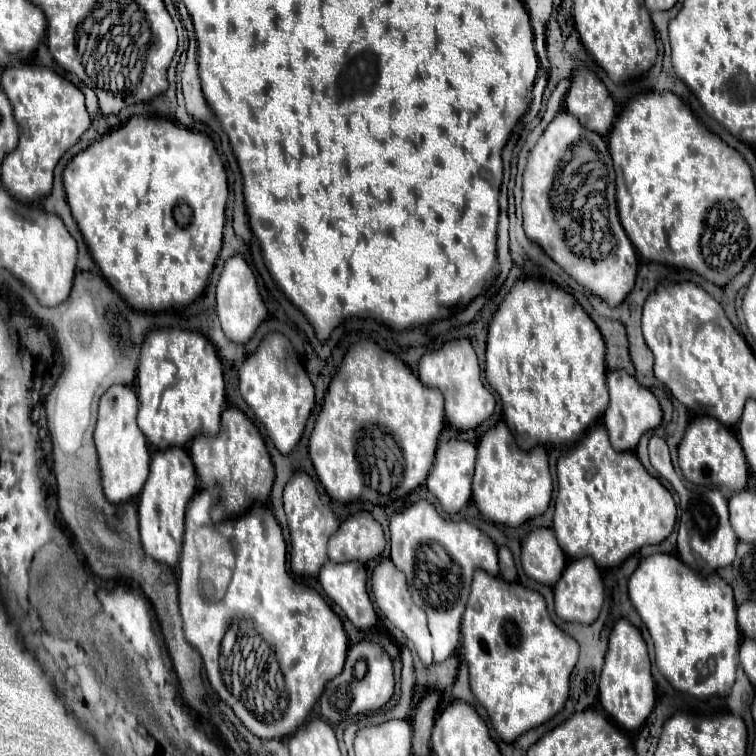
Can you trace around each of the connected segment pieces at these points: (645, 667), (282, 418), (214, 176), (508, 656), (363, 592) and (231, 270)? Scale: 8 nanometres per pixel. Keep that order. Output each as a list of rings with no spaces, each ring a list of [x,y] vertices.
[[[619,620],[609,636],[609,650],[599,680],[599,702],[603,710],[625,730],[637,730],[655,706],[655,682],[651,676],[647,644],[639,630],[627,620]]]
[[[267,334],[259,348],[245,358],[239,372],[239,392],[249,408],[255,412],[257,420],[265,426],[269,438],[281,454],[293,452],[299,444],[307,418],[315,406],[315,388],[299,364],[297,354],[293,352],[289,340],[283,334]]]
[[[133,116],[121,128],[107,132],[103,138],[93,142],[87,150],[73,156],[73,160],[63,170],[63,184],[65,184],[65,194],[67,194],[67,204],[71,208],[71,214],[73,214],[85,242],[89,246],[89,252],[91,252],[95,264],[99,266],[99,270],[101,270],[103,278],[109,282],[109,286],[113,286],[113,290],[117,290],[117,294],[121,294],[121,298],[125,298],[129,302],[129,306],[133,306],[135,310],[141,310],[141,312],[179,311],[179,307],[189,306],[205,292],[207,280],[211,276],[217,254],[221,250],[225,206],[227,206],[227,196],[229,196],[225,168],[223,168],[223,162],[221,162],[209,136],[199,134],[199,132],[191,132],[191,130],[187,130],[179,124],[173,124],[169,120],[163,120],[163,118]]]
[[[477,570],[461,622],[461,650],[469,664],[471,692],[487,710],[489,720],[503,742],[515,742],[521,734],[551,720],[567,702],[569,678],[579,658],[579,644],[559,630],[547,612],[545,600],[539,592],[521,584],[509,584],[501,576],[491,576]]]
[[[327,560],[319,572],[319,582],[355,628],[367,630],[375,626],[377,614],[367,594],[367,570],[363,564],[335,564]]]
[[[231,256],[225,262],[225,268],[223,268],[221,278],[217,282],[217,316],[219,316],[225,336],[237,344],[249,342],[251,336],[255,334],[257,326],[267,316],[267,308],[265,308],[265,304],[259,296],[259,290],[257,290],[255,274],[251,272],[251,268],[247,266],[247,262],[241,256]]]

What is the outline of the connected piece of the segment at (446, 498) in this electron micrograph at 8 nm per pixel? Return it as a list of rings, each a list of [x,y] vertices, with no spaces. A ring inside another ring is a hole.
[[[455,438],[439,442],[437,454],[435,454],[435,464],[427,478],[427,488],[439,500],[443,512],[457,514],[469,502],[475,454],[477,454],[477,448],[471,442],[463,442],[463,440],[455,440]]]

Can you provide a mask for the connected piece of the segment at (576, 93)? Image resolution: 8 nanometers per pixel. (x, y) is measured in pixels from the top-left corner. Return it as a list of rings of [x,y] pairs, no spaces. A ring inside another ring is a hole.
[[[587,68],[575,70],[571,88],[565,96],[565,110],[573,114],[581,126],[605,136],[615,118],[615,102],[605,84]]]

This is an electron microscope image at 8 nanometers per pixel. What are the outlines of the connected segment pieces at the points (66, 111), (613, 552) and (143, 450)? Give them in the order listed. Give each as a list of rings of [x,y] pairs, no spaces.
[[[37,64],[9,66],[1,76],[1,88],[13,106],[19,126],[19,144],[1,164],[1,184],[19,202],[37,202],[53,188],[53,170],[59,158],[75,146],[89,128],[85,96],[69,80]]]
[[[601,425],[590,428],[579,442],[557,460],[553,532],[569,560],[591,556],[599,568],[617,568],[641,546],[661,544],[673,532],[675,518],[677,508],[671,492],[641,466],[633,452],[613,450],[607,431]]]
[[[111,386],[99,402],[97,426],[93,432],[103,494],[111,504],[135,500],[145,484],[150,468],[151,454],[145,436],[137,426],[137,394],[131,386]]]

